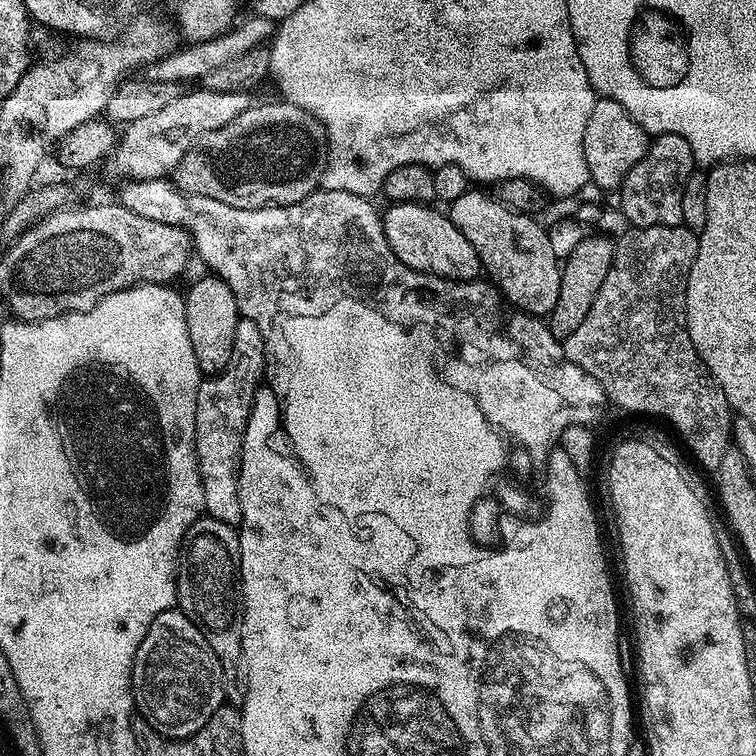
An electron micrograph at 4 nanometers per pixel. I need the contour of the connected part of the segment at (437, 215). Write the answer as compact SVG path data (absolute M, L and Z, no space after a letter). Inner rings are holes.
M392 204L382 212L382 239L388 248L406 266L415 272L428 272L432 276L441 276L447 280L474 280L481 275L482 269L478 254L470 242L454 226L443 211L435 212L435 207L426 204Z

